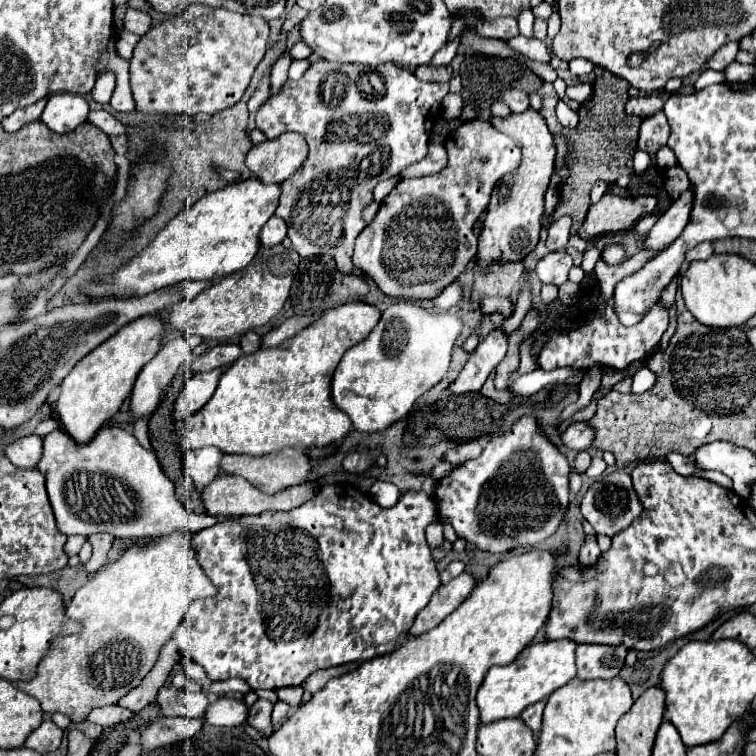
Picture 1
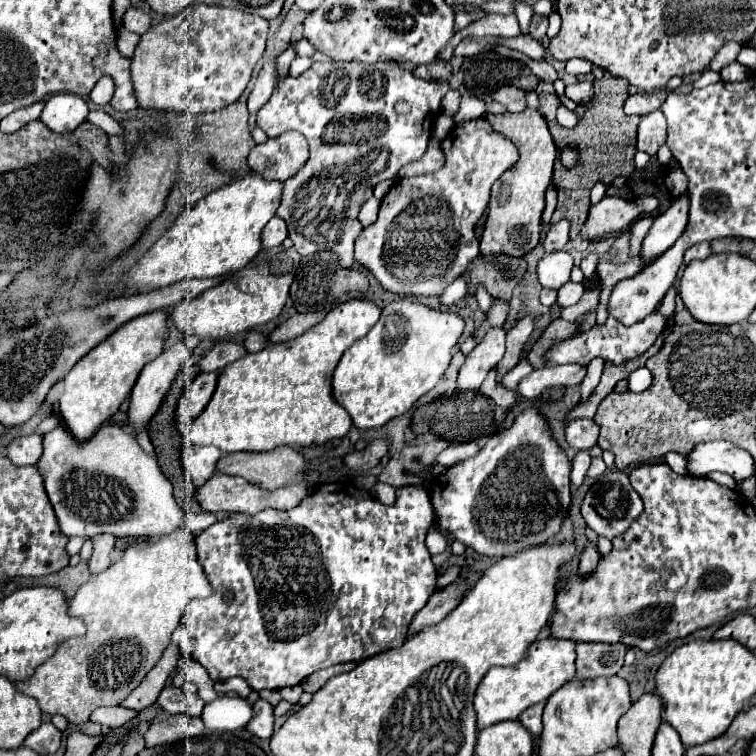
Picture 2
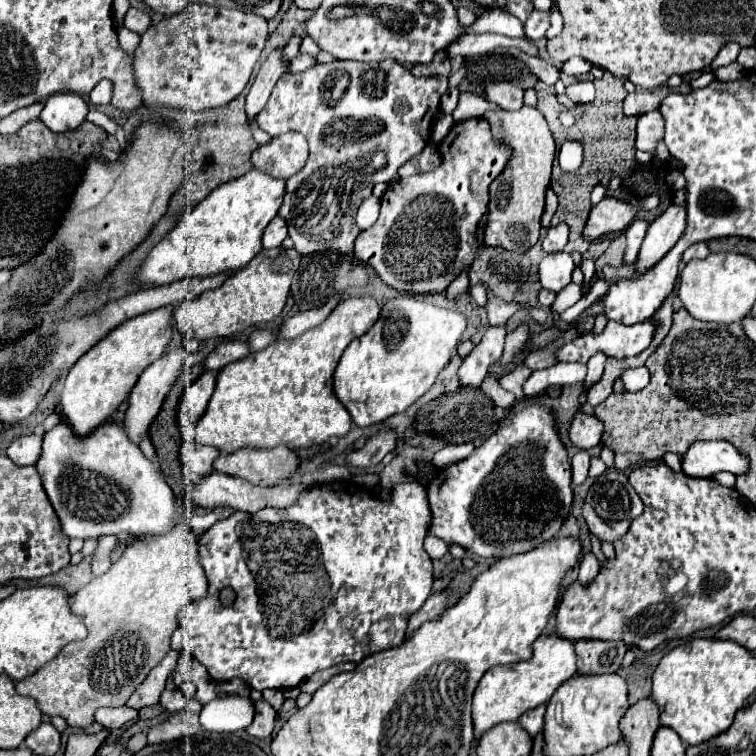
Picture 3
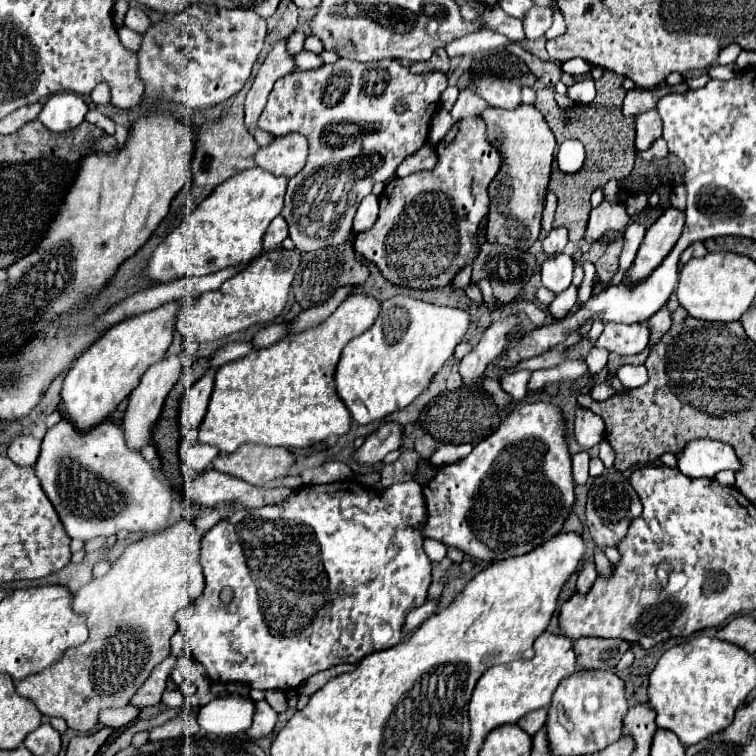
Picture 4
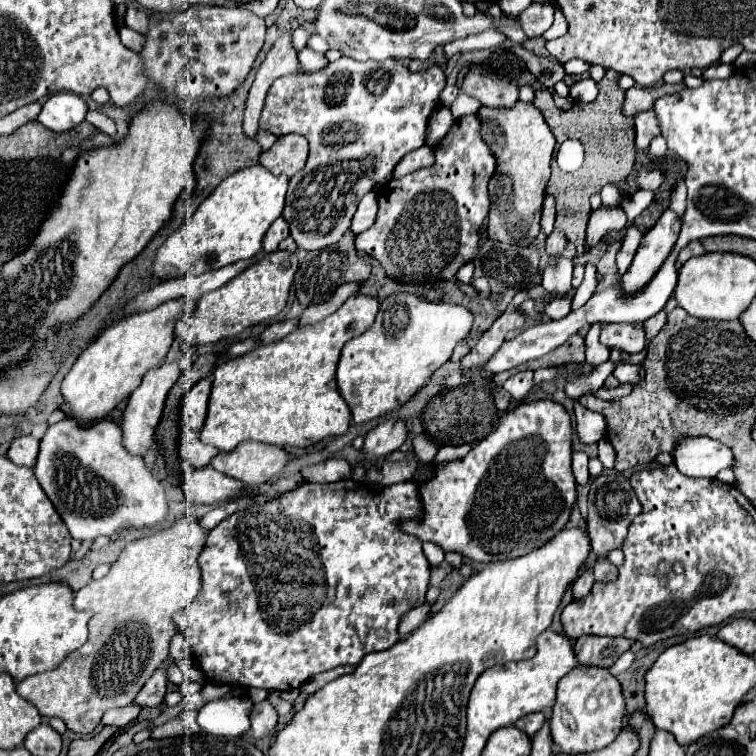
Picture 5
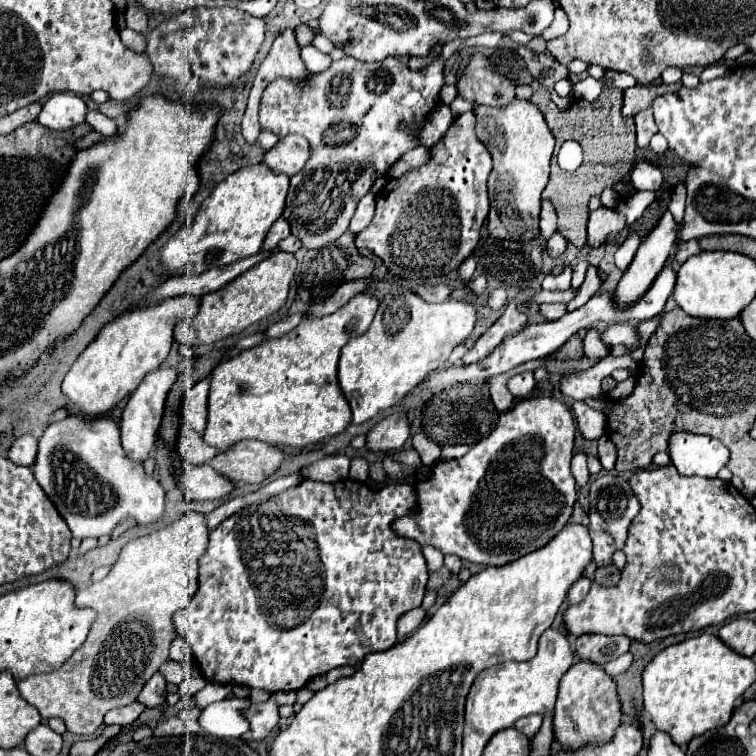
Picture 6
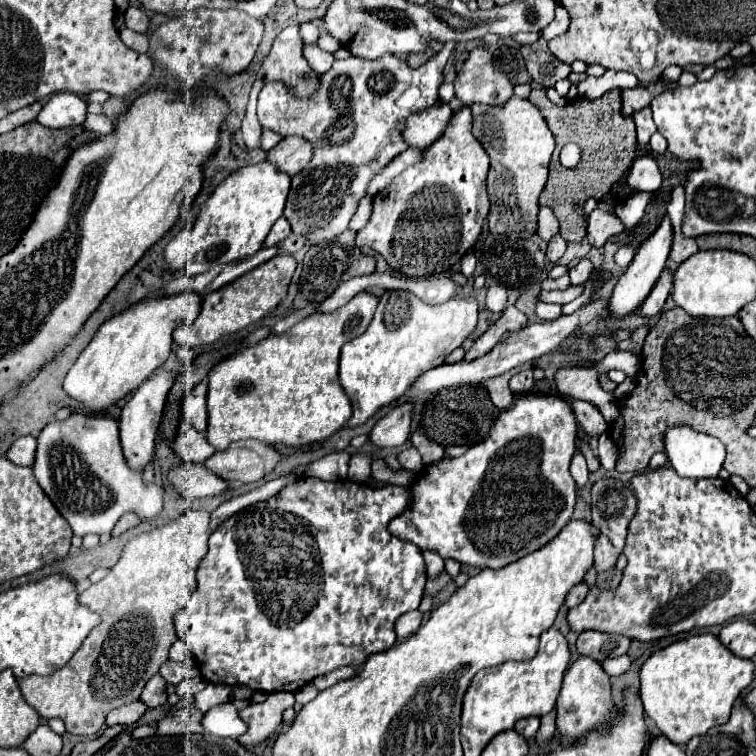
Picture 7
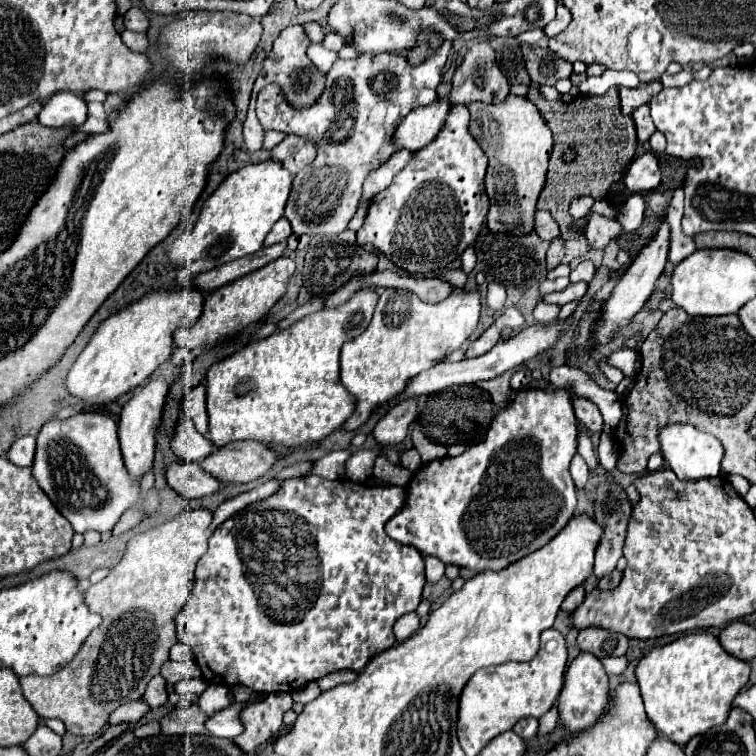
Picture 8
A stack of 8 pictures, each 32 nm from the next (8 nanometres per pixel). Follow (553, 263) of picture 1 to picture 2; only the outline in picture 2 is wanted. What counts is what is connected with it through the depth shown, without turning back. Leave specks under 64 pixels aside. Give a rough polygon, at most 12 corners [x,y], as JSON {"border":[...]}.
{"border":[[546,254],[538,262],[544,288],[558,290],[570,280],[572,256]]}

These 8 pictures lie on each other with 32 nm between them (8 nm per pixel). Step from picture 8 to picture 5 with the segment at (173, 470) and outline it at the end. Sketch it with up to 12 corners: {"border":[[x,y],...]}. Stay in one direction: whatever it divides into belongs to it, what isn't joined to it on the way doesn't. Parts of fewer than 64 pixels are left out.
{"border":[[181,461],[186,498],[198,504],[230,500],[242,482],[212,466]]}

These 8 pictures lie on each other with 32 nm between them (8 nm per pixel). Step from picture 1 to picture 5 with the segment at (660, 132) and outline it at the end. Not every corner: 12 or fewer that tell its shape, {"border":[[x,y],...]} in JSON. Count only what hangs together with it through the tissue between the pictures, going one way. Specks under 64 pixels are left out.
{"border":[[652,110],[636,114],[636,148],[660,134]]}

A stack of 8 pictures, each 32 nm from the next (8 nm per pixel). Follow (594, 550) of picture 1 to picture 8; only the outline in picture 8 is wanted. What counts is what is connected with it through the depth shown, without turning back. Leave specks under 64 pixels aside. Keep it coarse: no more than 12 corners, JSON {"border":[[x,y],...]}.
{"border":[[584,586],[574,588],[562,602],[562,610],[572,614],[584,600]]}

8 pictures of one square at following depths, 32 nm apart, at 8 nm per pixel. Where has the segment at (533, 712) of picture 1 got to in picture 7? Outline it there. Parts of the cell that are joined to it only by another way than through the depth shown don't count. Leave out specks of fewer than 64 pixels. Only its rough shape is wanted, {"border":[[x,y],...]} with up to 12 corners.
{"border":[[540,718],[518,720],[514,730],[524,738],[538,732]]}

